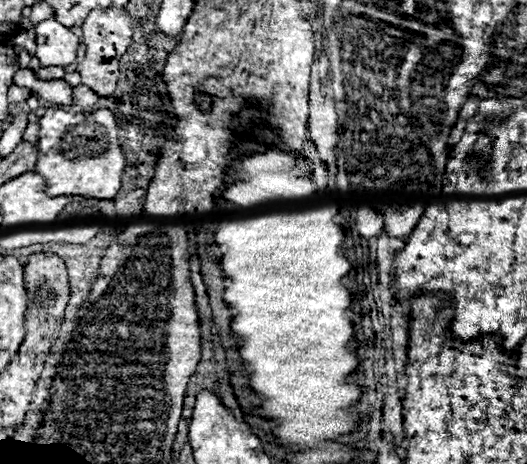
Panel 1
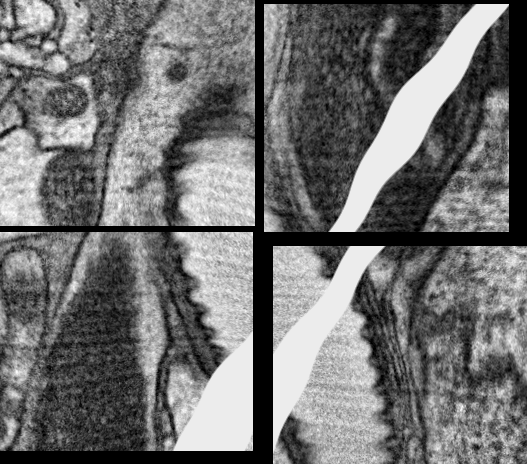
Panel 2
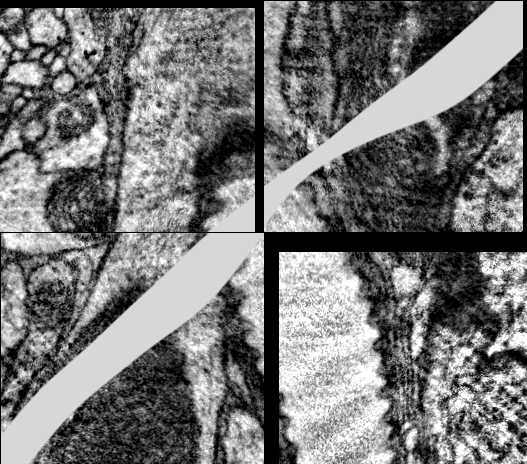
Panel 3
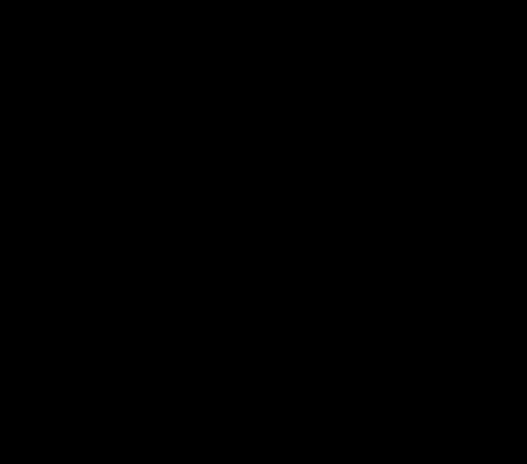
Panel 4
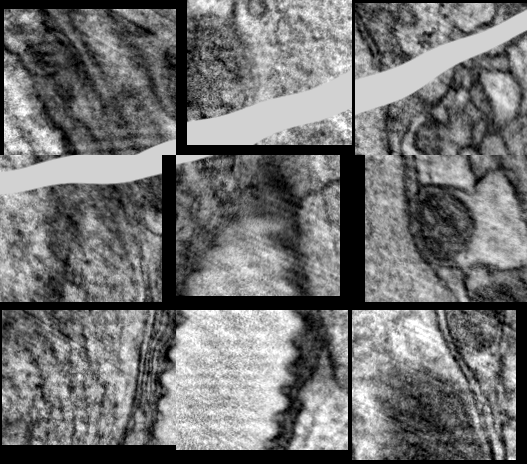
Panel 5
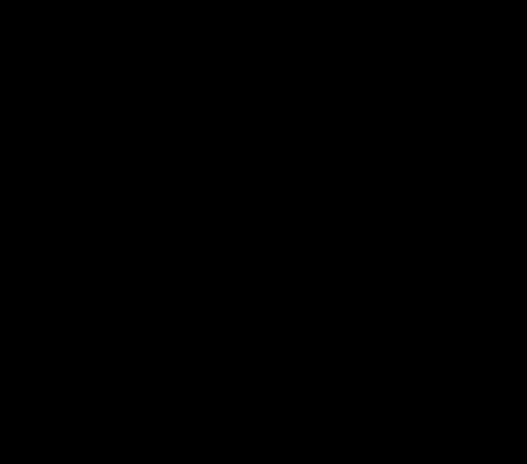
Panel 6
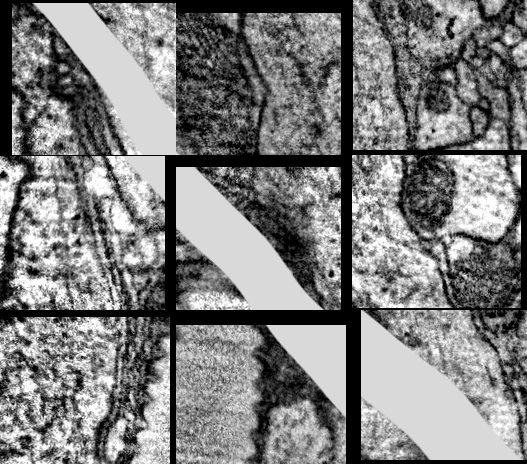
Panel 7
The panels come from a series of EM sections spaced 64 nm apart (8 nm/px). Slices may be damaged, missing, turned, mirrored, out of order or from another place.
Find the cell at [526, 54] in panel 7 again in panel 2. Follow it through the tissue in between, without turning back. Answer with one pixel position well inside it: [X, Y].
[18, 56]

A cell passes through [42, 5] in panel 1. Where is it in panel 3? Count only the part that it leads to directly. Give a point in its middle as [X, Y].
[19, 40]

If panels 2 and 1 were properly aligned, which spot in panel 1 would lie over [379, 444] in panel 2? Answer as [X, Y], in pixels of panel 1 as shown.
[349, 408]

